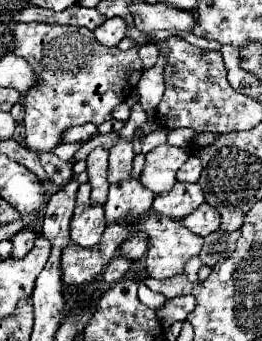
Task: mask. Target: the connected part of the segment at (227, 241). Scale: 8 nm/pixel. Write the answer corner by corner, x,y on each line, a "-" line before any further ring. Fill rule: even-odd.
239,229
237,231
231,231
231,233
217,233
215,231
215,233
207,235
205,237
205,245
203,245
201,253
199,253
203,265
213,267
219,261
227,259
235,251
235,243
237,243
239,235
241,235

